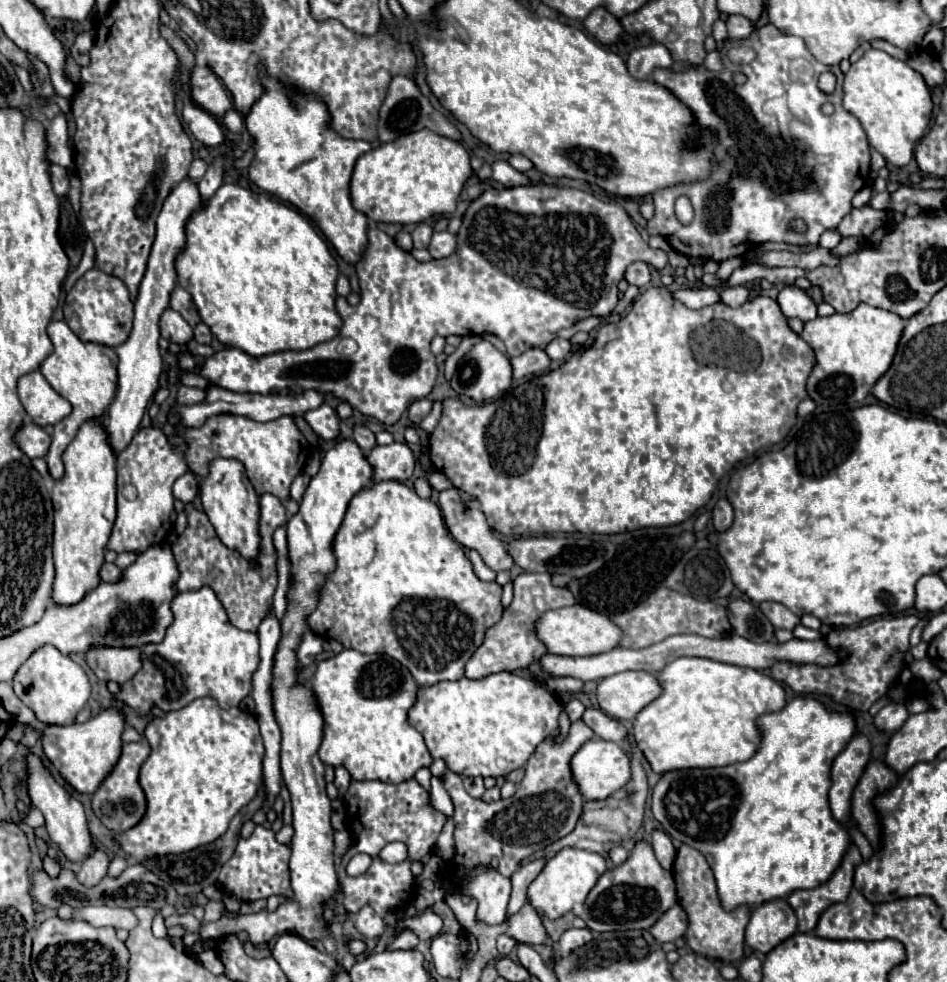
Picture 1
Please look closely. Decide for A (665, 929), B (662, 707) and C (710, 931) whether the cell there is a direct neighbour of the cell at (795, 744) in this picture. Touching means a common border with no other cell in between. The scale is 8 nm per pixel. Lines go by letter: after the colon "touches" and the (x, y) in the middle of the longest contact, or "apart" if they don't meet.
A: apart
B: touches (736, 762)
C: touches (714, 880)

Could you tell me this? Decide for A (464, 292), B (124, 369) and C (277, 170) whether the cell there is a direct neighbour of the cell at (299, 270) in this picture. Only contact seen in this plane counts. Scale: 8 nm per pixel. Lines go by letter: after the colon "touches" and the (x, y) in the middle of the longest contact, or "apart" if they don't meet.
A: touches (295, 350)
B: touches (184, 242)
C: touches (303, 215)

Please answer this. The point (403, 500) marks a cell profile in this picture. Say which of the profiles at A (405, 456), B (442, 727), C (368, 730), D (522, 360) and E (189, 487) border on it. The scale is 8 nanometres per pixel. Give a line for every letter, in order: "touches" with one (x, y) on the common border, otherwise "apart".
A: touches (388, 479)
B: touches (441, 680)
C: touches (389, 656)
D: apart
E: apart

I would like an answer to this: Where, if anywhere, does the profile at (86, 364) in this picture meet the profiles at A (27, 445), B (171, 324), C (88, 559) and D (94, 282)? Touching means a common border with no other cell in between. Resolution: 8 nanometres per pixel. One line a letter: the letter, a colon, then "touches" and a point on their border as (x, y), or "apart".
A: touches (49, 446)
B: apart
C: touches (71, 441)
D: touches (81, 338)

